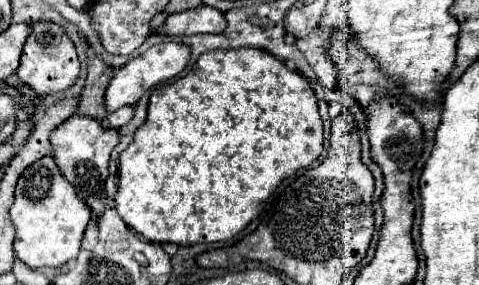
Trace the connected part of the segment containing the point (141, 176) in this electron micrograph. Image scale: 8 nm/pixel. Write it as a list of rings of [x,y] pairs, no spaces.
[[[258,48],[206,52],[186,76],[182,76],[170,84],[162,84],[152,92],[146,122],[136,130],[134,142],[120,154],[118,192],[114,196],[116,210],[130,228],[134,228],[146,240],[156,242],[156,244],[172,242],[178,246],[192,246],[192,244],[204,244],[204,242],[226,242],[226,240],[232,240],[238,232],[242,232],[250,224],[250,220],[254,220],[262,212],[264,202],[270,198],[270,194],[278,188],[278,184],[284,178],[296,174],[300,168],[306,168],[314,160],[318,160],[318,156],[322,152],[322,142],[324,142],[322,120],[318,114],[316,96],[314,96],[310,82],[300,72],[288,70],[282,60],[278,60],[272,54],[258,50]]]

